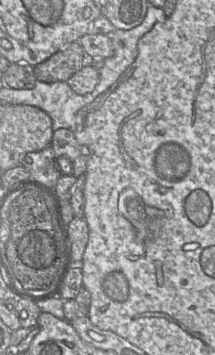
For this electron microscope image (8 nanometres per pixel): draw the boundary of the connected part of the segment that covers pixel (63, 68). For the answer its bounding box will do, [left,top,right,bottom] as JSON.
[33,42,85,83]

